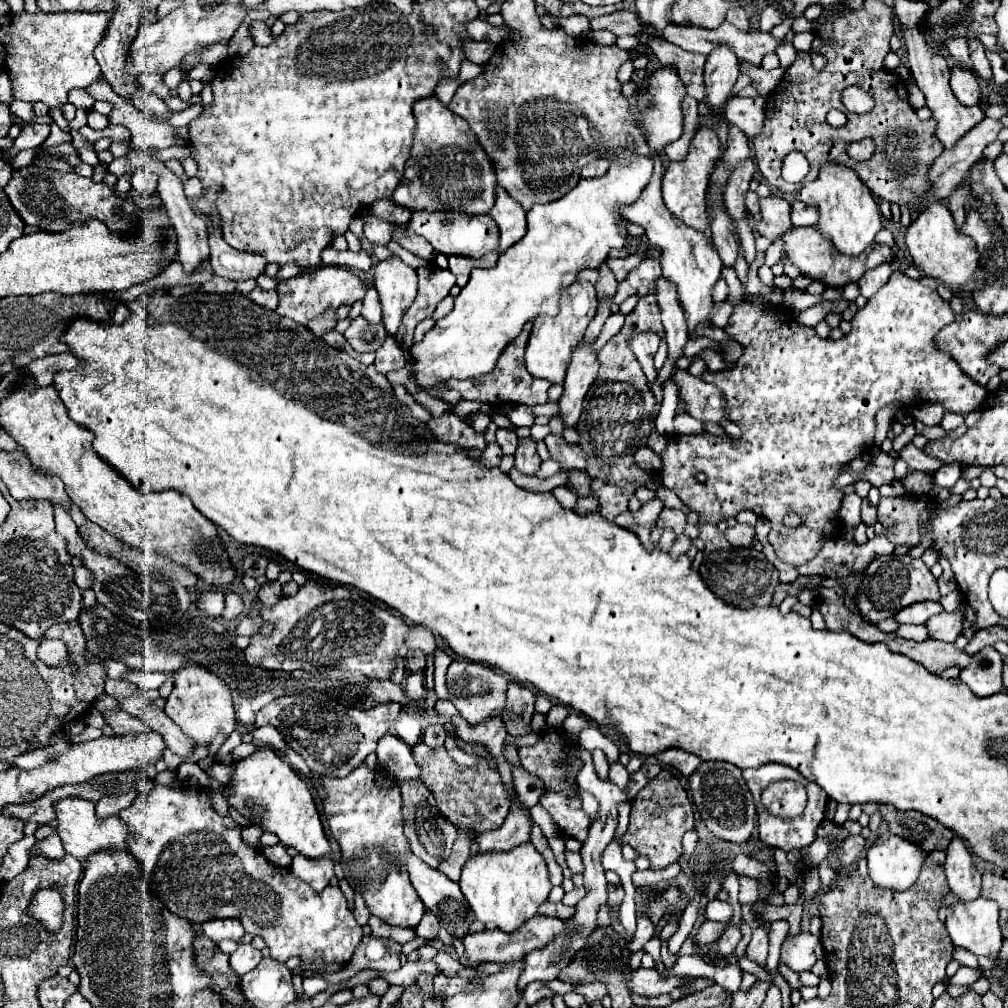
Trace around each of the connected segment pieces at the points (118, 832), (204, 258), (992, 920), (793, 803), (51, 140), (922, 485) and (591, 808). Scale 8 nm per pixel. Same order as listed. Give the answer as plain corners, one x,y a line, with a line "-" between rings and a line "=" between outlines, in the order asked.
67,797
55,805
55,813
57,813
57,833
63,841
65,851
75,859
79,859
81,863
85,863
87,857
93,855
95,851
105,851
105,849
127,851
127,825
119,817
107,817
107,819
95,817
93,803
77,797
=
151,163
151,169
159,175
159,189
157,193
163,199
163,207
165,213
169,217
169,221
173,223
175,231
177,231
177,247
179,247
179,261
183,265
183,271
193,273
199,267
203,267
203,263
209,261
209,245
207,245
207,221
193,209
193,205
189,203
189,199
183,193
183,185
181,181
175,177
173,171
169,171
163,163
=
983,897
975,901
961,901
951,907
945,927
955,943
973,955
999,955
1001,951
1001,929
999,929
999,907
995,901
=
775,781
761,793
761,803
769,815
779,819
795,819
805,811
805,787
795,781
=
55,122
50,123
50,134
49,137
45,140
44,145
46,146
56,146
64,142
71,143
70,133
64,132
60,129
=
919,471
909,473
899,481
909,495
927,495
929,489
933,487
933,477
929,473
919,473
=
579,790
579,795
583,799
583,810
587,813
587,816
592,822
596,821
599,815
599,803
597,799
587,791

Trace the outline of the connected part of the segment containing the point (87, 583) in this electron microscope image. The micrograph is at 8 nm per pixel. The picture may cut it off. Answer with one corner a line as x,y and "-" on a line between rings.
75,567
75,583
79,589
89,589
93,585
93,575
87,571
87,567

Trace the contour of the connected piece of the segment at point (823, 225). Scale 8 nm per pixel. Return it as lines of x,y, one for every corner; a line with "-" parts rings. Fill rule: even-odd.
823,165
819,177
807,183
799,191
799,199
807,205
815,205
819,211
817,231
831,239
833,247
843,255
859,255
867,245
875,241
875,235
883,229
883,215
873,193
861,183
853,169
841,165

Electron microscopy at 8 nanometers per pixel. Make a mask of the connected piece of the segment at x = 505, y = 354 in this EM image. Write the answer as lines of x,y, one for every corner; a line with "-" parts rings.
533,321
525,323
521,335
509,343
509,347
505,347
493,367
491,373
479,377
479,379
465,379
465,381
447,381
447,387
451,389
459,389
463,393
463,399
471,399
471,401
481,401
481,403
489,403
491,407
501,407
505,403
519,403
519,405
537,405
537,403
545,403
547,401
547,389
551,387
551,383
543,381
543,379
535,379
527,373
525,369
525,343
529,339

